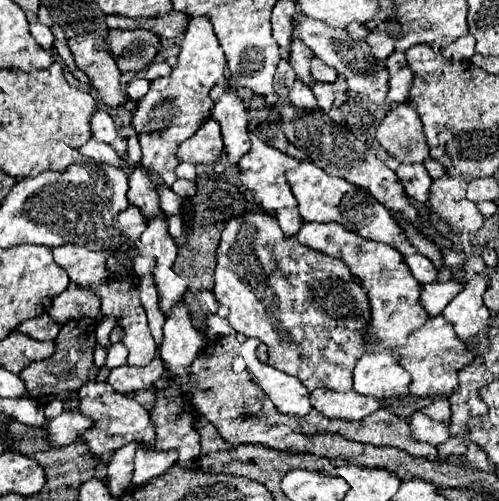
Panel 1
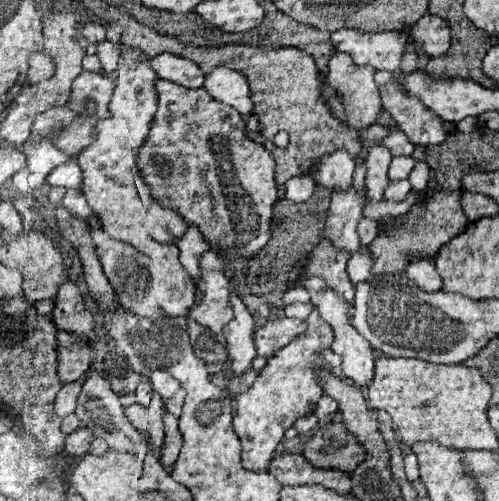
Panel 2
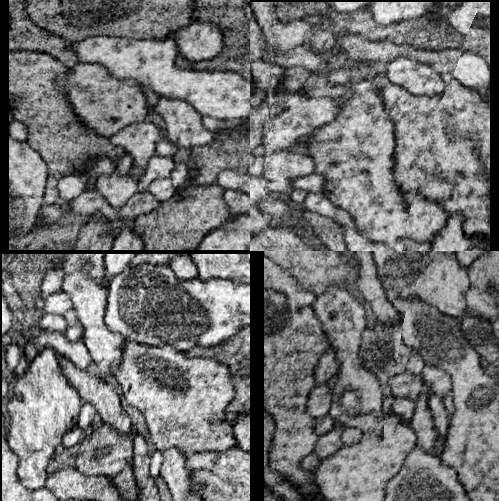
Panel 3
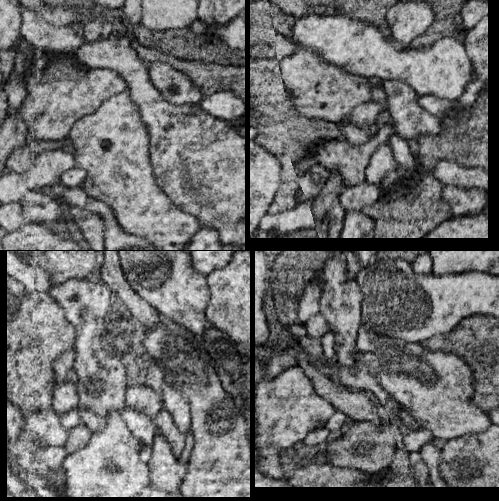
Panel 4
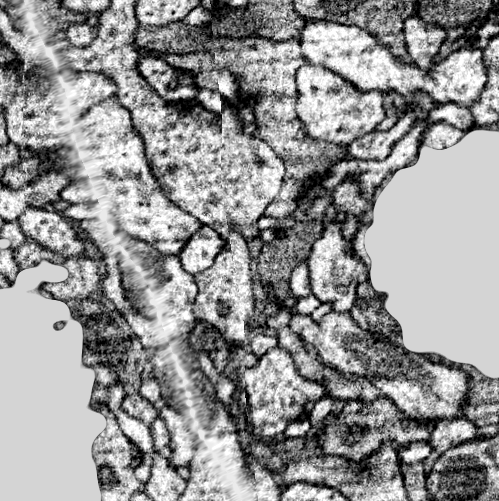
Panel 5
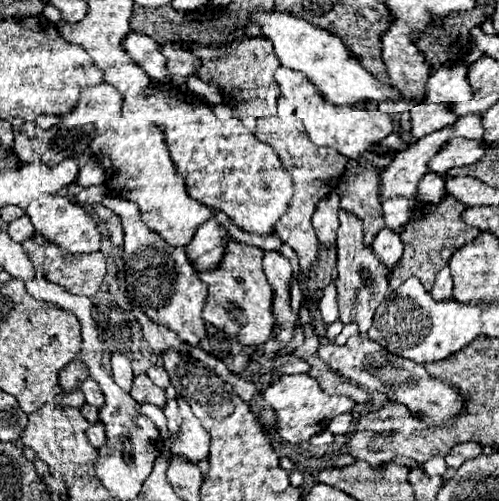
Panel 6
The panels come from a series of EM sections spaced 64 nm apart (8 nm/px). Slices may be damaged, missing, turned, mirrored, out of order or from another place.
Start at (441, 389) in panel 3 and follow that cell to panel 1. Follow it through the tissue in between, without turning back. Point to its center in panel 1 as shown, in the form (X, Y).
(299, 93)

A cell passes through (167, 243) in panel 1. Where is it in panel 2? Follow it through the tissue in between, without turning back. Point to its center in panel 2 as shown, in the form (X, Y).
(341, 229)

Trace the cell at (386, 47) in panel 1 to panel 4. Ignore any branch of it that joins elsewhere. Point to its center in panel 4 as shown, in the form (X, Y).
(79, 438)

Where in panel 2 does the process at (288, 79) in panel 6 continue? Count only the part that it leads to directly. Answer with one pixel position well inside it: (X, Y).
(352, 94)

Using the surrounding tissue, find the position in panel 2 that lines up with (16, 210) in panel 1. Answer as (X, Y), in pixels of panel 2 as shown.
(477, 336)

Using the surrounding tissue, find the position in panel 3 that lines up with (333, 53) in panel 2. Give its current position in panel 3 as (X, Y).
(89, 64)

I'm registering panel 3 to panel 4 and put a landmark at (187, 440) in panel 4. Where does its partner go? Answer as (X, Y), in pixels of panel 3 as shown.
(450, 409)

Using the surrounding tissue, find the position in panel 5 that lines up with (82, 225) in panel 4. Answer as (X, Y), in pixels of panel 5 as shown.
(88, 238)

